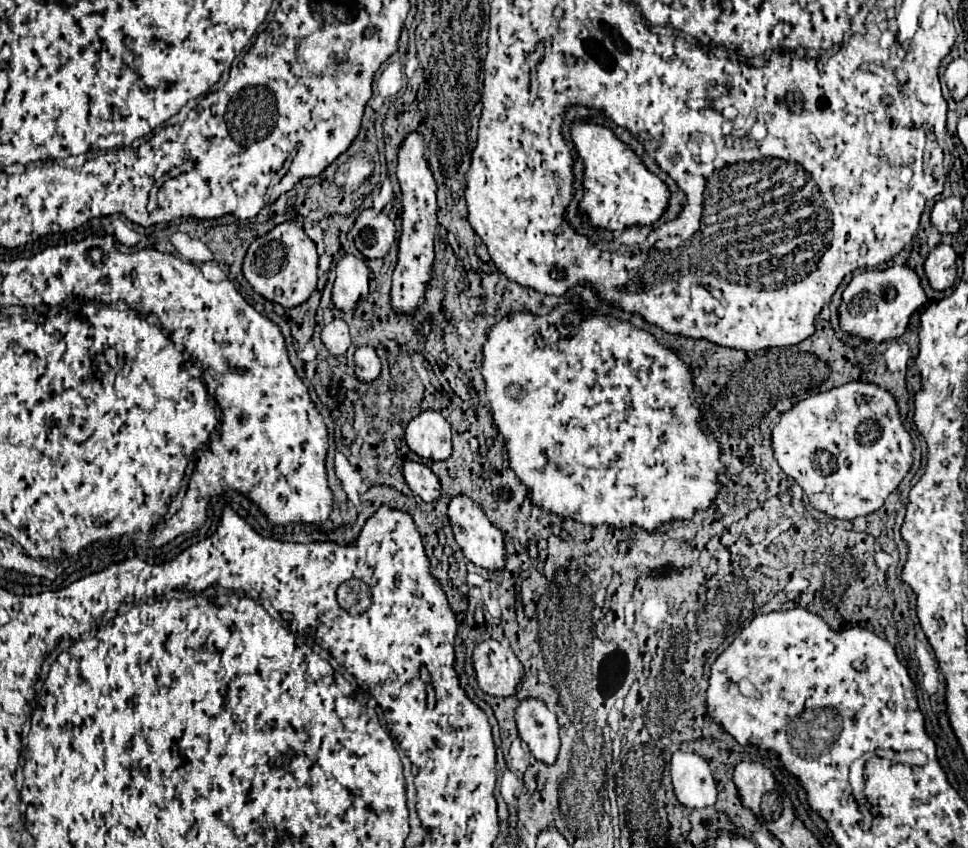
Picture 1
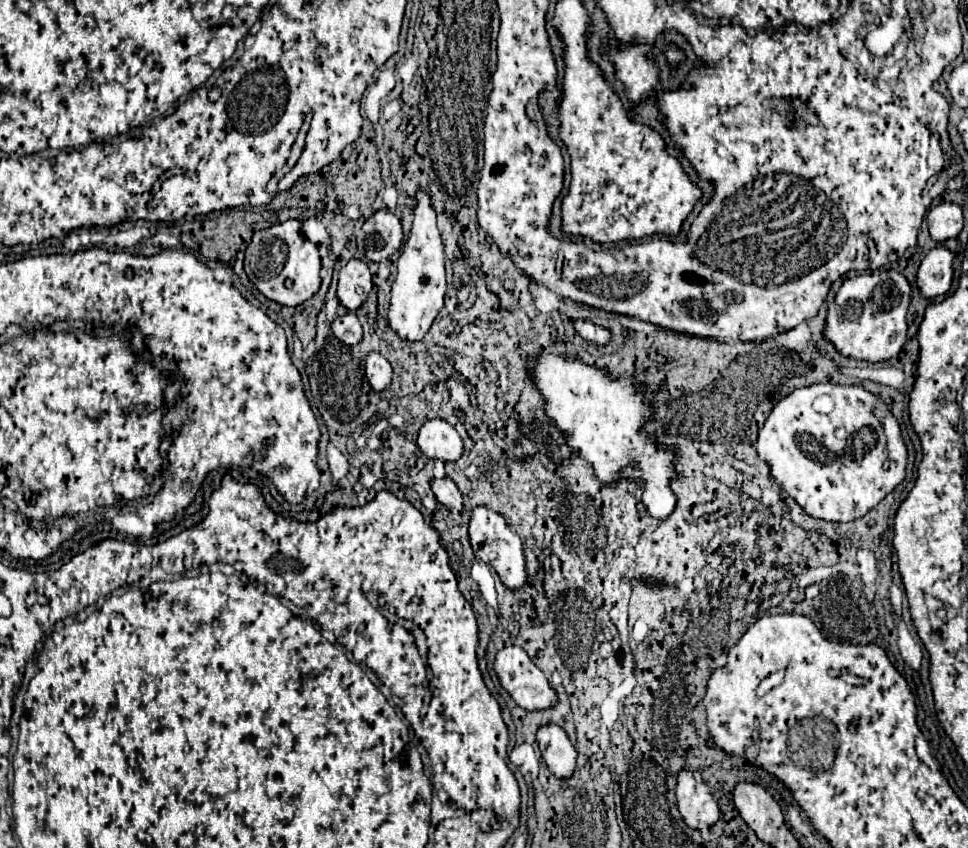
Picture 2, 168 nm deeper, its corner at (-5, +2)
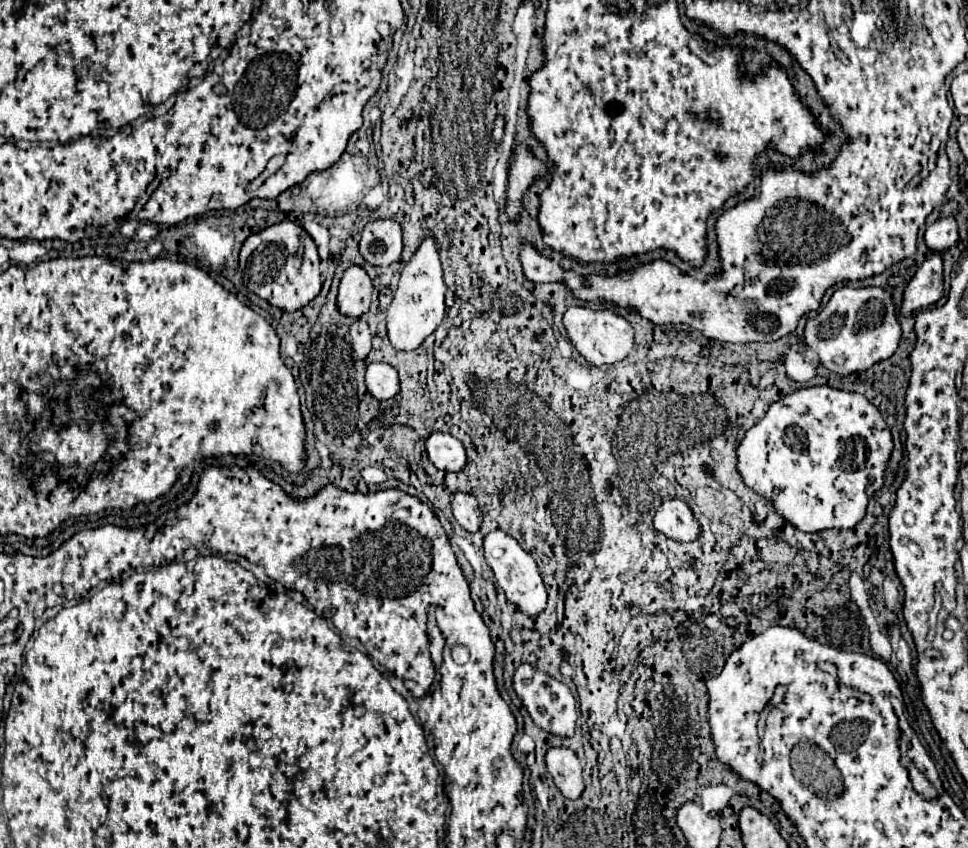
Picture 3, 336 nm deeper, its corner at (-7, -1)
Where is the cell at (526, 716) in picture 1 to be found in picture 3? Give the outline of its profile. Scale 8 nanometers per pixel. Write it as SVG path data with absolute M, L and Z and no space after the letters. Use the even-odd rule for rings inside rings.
M552 747L546 753L546 769L554 779L554 785L566 799L578 799L584 791L582 763L574 751L566 747Z

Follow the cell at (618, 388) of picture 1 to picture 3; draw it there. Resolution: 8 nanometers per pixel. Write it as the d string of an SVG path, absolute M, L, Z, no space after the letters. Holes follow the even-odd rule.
M664 501L654 517L654 527L666 537L682 543L698 539L700 523L684 501Z

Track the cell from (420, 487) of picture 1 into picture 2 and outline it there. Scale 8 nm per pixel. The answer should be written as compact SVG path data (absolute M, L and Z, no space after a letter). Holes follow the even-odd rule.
M434 478L430 484L432 484L432 492L440 504L444 504L450 512L462 510L462 494L450 478L440 478L440 480Z

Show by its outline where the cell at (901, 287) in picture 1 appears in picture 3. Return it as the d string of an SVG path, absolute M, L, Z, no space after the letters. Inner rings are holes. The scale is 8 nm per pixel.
M840 287L834 291L824 309L806 321L802 341L814 349L820 363L836 375L852 375L870 369L874 363L888 359L898 349L902 337L900 323L896 319L896 305L880 287Z

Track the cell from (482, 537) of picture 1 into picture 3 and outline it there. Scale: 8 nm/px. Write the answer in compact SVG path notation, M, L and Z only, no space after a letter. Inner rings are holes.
M496 529L484 539L484 553L486 553L488 565L492 567L492 571L496 575L496 585L504 591L504 595L510 603L514 603L528 617L534 617L546 609L546 589L544 589L542 577L538 573L538 567L536 567L532 555L526 553L516 539L512 539L504 531Z

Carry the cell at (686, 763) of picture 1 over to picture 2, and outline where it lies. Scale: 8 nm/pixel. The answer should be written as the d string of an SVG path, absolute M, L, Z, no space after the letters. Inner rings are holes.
M680 770L676 798L678 810L690 828L710 828L720 816L720 808L710 784L690 770Z

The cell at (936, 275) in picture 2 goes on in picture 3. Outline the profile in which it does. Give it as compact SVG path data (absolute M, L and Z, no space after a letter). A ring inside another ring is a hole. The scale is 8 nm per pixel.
M932 253L908 283L902 297L902 305L898 309L898 317L908 317L934 305L942 297L942 293L944 293L942 257L940 253Z

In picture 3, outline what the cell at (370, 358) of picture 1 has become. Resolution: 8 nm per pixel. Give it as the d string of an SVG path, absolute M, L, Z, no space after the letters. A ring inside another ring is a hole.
M380 361L368 363L368 367L366 367L366 387L368 387L370 395L376 397L378 401L392 399L400 391L398 371L388 363L380 363Z

